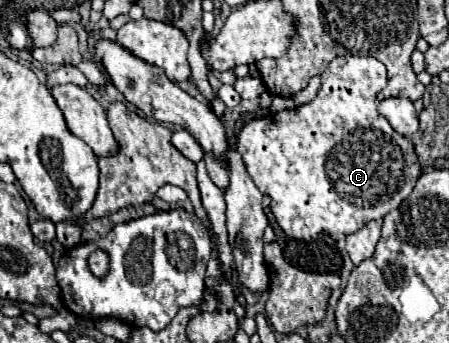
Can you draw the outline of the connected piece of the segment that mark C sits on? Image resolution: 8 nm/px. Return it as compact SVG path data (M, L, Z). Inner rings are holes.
M339 56L321 74L321 88L319 88L317 96L311 102L307 102L303 106L297 106L297 108L291 108L291 110L283 110L283 112L277 112L277 114L269 114L269 116L251 120L251 122L247 122L243 126L243 130L239 134L239 142L237 142L237 152L243 156L247 172L253 178L255 186L263 194L271 196L271 212L277 218L277 224L281 226L281 230L289 238L295 238L295 240L315 240L321 232L327 232L333 238L349 236L349 234L361 230L369 220L383 220L385 214L389 214L391 210L399 208L399 204L411 194L417 178L421 176L421 166L417 162L413 142L409 142L405 136L397 134L391 128L391 124L383 116L379 116L379 112L377 112L377 104L379 104L377 102L377 92L383 90L385 84L387 84L385 66L379 60L375 60L373 56L365 56L365 58L361 58L361 56Z

